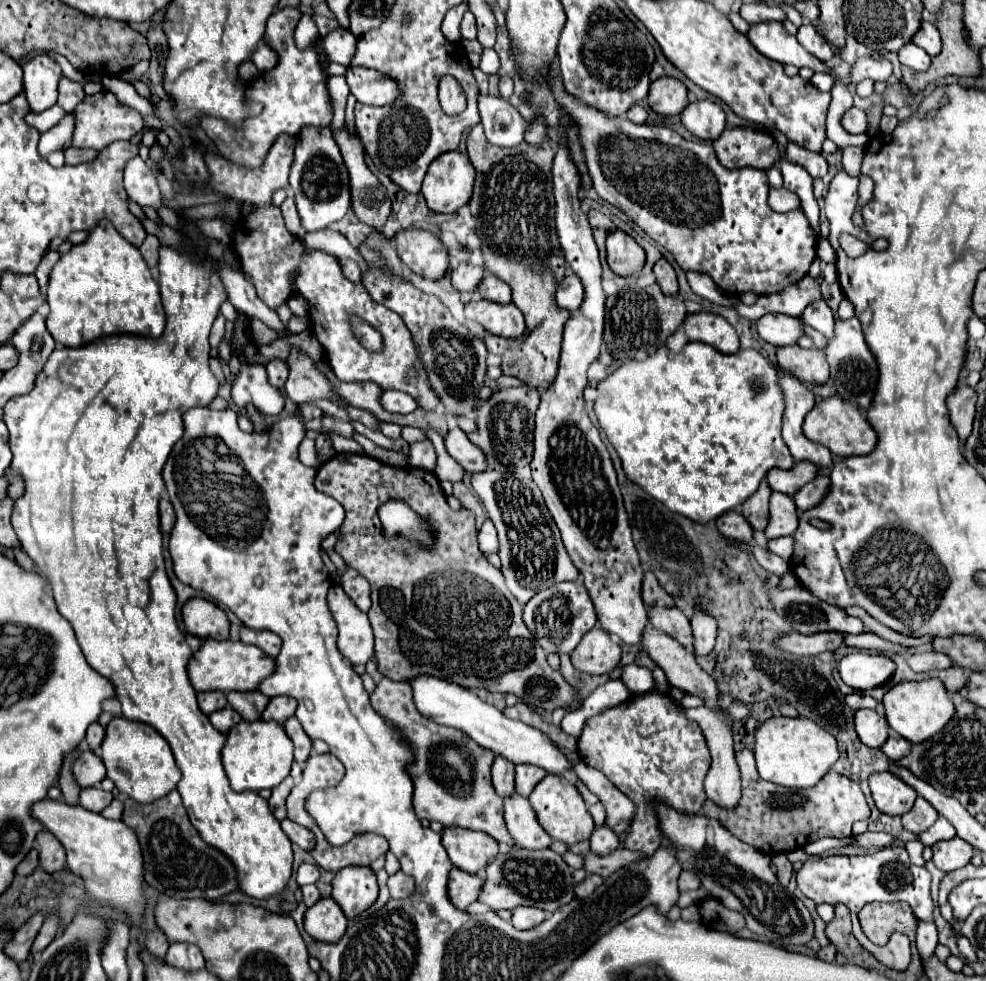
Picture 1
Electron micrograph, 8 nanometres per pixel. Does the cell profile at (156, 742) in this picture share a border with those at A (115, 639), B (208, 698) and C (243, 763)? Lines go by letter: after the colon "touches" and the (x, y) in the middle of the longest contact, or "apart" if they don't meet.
A: touches (164, 739)
B: apart
C: apart

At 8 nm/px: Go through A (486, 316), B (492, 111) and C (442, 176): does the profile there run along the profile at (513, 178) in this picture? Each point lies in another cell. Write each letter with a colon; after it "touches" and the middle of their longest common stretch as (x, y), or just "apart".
A: touches (524, 323)
B: touches (494, 144)
C: touches (474, 176)

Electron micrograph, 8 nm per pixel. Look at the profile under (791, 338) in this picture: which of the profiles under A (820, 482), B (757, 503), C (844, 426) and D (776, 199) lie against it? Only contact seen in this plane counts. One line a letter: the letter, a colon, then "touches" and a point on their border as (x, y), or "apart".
A: apart
B: apart
C: apart
D: apart

